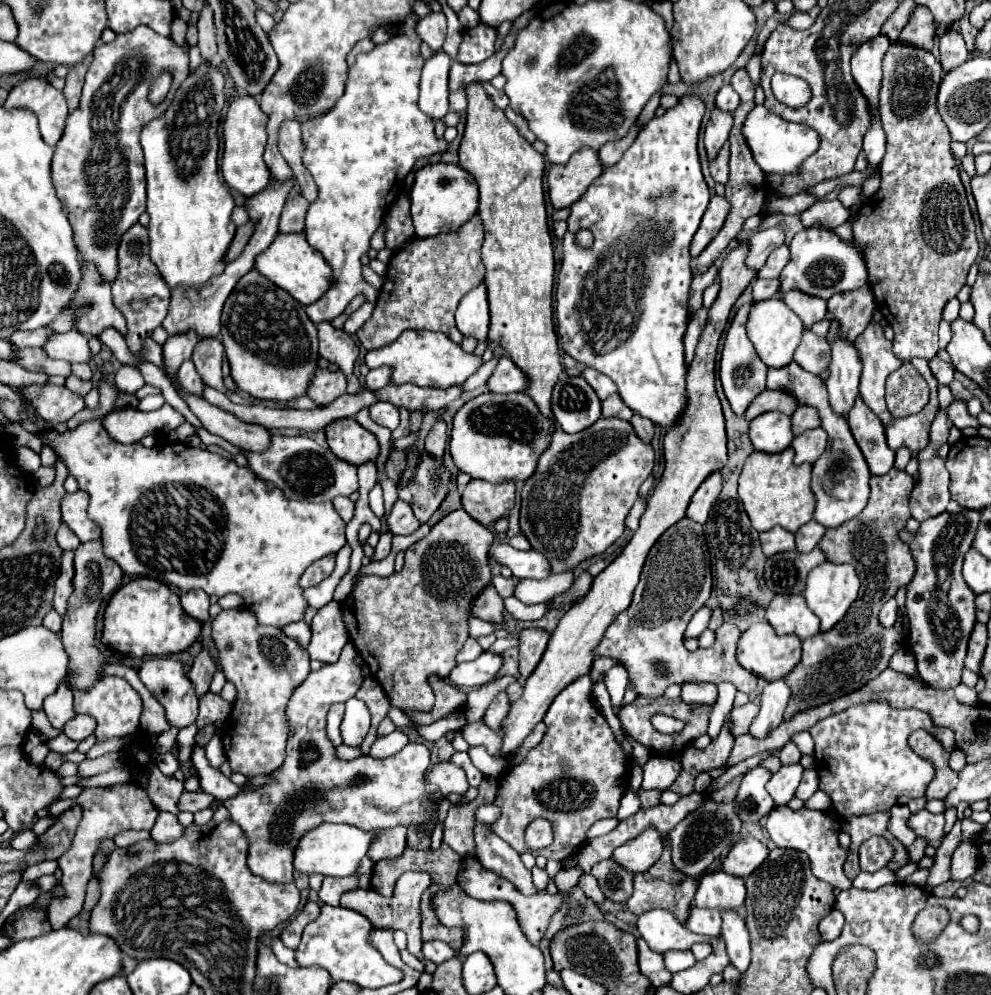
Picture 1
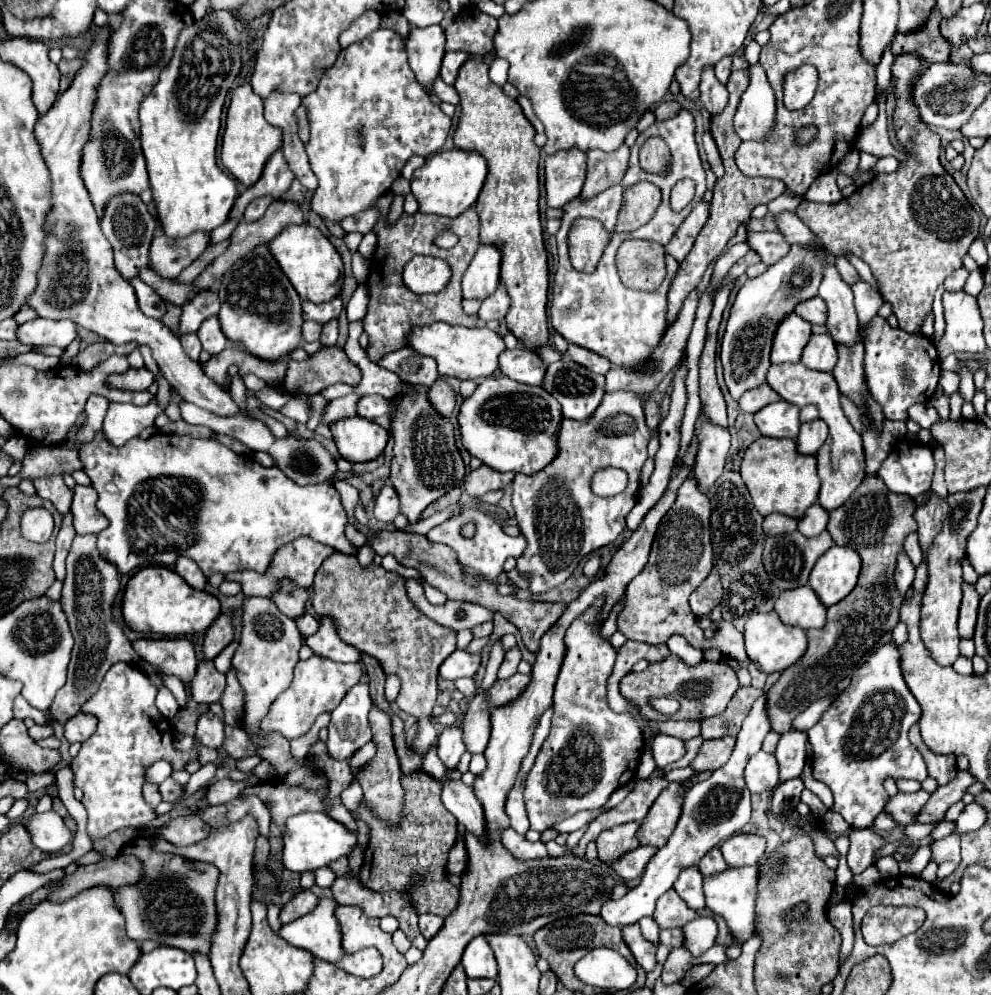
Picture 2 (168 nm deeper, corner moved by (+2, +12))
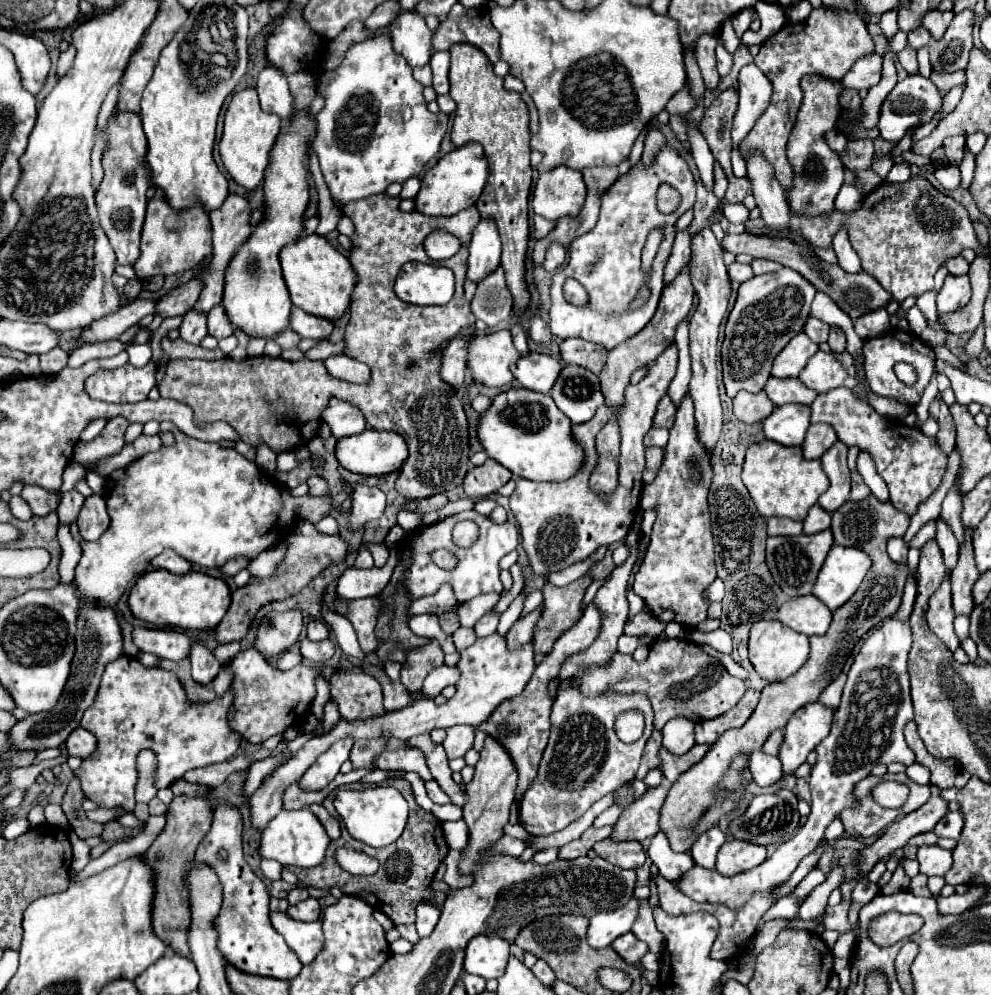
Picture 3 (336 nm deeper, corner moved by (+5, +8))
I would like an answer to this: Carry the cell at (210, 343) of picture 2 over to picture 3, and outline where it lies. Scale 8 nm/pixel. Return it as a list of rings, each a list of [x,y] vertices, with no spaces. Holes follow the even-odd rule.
[[[216,305],[216,307],[208,313],[208,335],[216,337],[216,339],[220,341],[220,339],[230,337],[232,333],[234,333],[234,329],[232,329],[232,325],[228,323],[228,319],[226,319],[226,315],[224,315],[224,307]]]

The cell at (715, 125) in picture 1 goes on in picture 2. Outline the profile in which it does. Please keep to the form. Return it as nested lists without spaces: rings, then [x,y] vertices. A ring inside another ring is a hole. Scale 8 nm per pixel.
[[[705,67],[701,77],[701,97],[699,97],[703,107],[711,111],[711,115],[717,115],[727,105],[727,99],[729,99],[729,93],[725,85],[715,79],[713,67]]]

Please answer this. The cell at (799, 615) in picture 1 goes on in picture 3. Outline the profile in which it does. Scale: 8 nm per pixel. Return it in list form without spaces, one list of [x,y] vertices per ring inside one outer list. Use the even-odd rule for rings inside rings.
[[[804,595],[786,601],[778,609],[776,619],[782,625],[810,637],[810,635],[824,635],[828,631],[832,611],[828,611],[828,607],[820,603],[820,599],[816,599],[814,595]]]

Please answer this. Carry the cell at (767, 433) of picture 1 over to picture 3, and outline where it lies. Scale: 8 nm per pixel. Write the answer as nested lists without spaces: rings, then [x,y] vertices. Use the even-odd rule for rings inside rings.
[[[782,405],[776,407],[764,421],[764,435],[782,445],[802,445],[810,425],[810,407]]]

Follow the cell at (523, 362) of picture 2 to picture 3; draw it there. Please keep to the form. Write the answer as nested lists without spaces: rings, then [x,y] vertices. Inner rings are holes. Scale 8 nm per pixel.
[[[526,353],[512,365],[510,371],[522,387],[538,393],[548,393],[556,381],[556,375],[560,373],[560,367],[562,363],[550,355]]]

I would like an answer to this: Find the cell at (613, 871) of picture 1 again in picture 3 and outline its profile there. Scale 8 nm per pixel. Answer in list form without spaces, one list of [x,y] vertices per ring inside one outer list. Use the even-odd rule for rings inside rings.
[[[664,781],[658,787],[652,787],[638,803],[632,803],[624,809],[614,831],[610,835],[612,841],[644,841],[646,837],[654,837],[658,833],[658,811],[664,803],[670,785]]]

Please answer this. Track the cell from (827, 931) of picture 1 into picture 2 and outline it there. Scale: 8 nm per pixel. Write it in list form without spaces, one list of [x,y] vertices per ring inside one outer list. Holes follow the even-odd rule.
[[[839,901],[839,905],[835,905],[829,913],[829,921],[831,925],[841,931],[841,939],[843,939],[843,945],[841,945],[841,951],[839,951],[839,967],[847,961],[847,957],[851,955],[853,951],[853,917],[851,917],[851,905],[847,905],[845,901]]]

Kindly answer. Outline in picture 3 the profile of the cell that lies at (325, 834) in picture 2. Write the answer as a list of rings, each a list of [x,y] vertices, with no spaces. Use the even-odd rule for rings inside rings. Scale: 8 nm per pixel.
[[[300,809],[300,811],[280,811],[268,827],[262,831],[262,845],[260,845],[260,855],[268,859],[276,859],[280,865],[294,865],[298,869],[310,869],[318,867],[324,857],[326,849],[330,845],[330,837],[322,823],[316,819],[316,815],[310,809]]]

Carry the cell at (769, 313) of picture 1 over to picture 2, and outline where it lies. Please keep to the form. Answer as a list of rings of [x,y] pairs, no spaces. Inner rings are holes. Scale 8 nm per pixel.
[[[789,315],[777,329],[773,349],[771,349],[771,363],[799,363],[803,347],[811,337],[811,325],[799,315]]]

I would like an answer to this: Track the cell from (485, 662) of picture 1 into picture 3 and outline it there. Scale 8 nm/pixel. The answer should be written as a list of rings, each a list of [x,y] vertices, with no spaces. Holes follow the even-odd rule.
[[[448,665],[436,667],[426,677],[424,687],[422,687],[422,693],[426,693],[430,699],[434,699],[446,685],[456,685],[458,679],[460,679],[460,669],[448,667]]]

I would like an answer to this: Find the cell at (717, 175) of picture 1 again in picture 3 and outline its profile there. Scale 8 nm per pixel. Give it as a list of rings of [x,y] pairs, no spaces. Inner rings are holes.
[[[714,163],[714,195],[720,199],[726,193],[726,187],[728,187],[728,179],[726,179],[724,171],[718,163]]]

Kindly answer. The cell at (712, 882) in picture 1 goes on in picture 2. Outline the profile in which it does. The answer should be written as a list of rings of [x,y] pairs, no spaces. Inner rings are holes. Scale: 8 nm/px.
[[[715,847],[715,851],[709,851],[701,861],[699,861],[699,869],[703,875],[713,875],[713,873],[721,873],[727,869],[727,863],[719,851],[719,847]]]

